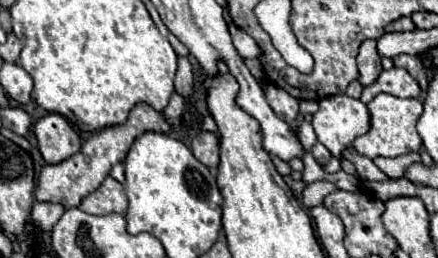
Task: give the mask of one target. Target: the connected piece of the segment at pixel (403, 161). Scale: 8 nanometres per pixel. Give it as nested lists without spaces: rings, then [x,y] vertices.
[[[416,151],[416,153],[400,155],[400,157],[394,157],[394,159],[382,159],[382,163],[376,161],[376,165],[378,165],[382,171],[386,171],[390,177],[400,177],[408,165],[418,163],[418,161],[420,161],[420,153]]]

